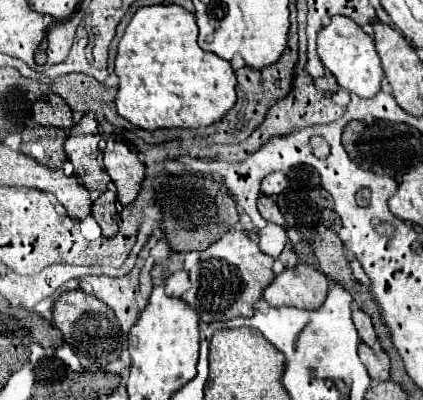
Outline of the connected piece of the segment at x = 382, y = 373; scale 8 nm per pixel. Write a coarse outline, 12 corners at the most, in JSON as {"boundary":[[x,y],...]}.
{"boundary":[[360,342],[358,356],[374,380],[390,378],[382,348]]}

